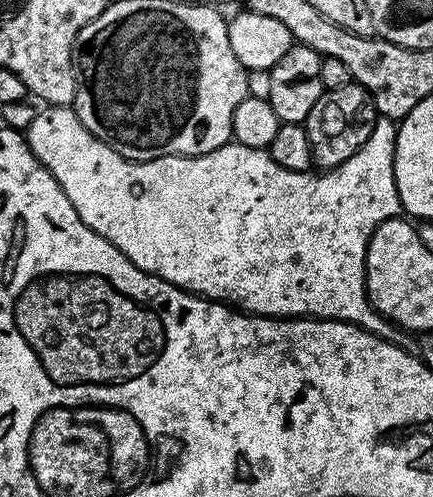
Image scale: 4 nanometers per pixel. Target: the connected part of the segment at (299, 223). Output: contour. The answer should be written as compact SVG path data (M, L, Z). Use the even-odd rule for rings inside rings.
M49 106L38 109L35 120L31 120L27 131L27 141L31 152L55 176L55 180L67 192L67 200L75 204L75 212L99 236L106 238L131 264L143 268L143 272L159 276L181 290L188 290L190 294L197 294L201 298L209 298L212 302L224 302L226 306L234 307L246 314L262 314L265 318L326 318L336 322L350 322L383 340L393 342L397 346L405 346L406 331L396 326L391 320L382 318L381 313L373 307L369 293L365 287L365 261L367 260L367 244L379 224L398 217L402 213L399 192L395 184L395 144L397 143L398 123L392 118L378 117L375 128L367 140L367 144L360 146L343 164L334 170L320 172L295 172L275 164L268 150L247 148L243 144L232 140L226 146L215 148L210 154L200 154L184 158L183 156L163 156L146 162L132 162L119 152L115 152L107 144L103 144L79 120L73 106Z

